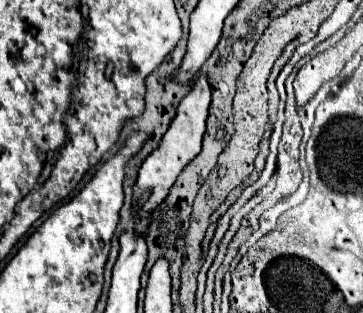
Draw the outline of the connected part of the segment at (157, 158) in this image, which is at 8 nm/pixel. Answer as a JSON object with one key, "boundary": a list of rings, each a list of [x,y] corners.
{"boundary":[[[203,74],[199,76],[199,80],[193,84],[191,92],[179,102],[177,106],[177,116],[173,118],[169,130],[165,132],[165,136],[161,138],[159,146],[145,158],[141,170],[139,170],[139,178],[137,178],[137,184],[133,188],[135,196],[133,196],[133,202],[137,202],[137,198],[149,188],[151,190],[151,196],[147,198],[147,202],[143,204],[143,208],[139,210],[139,220],[135,222],[135,228],[137,232],[145,232],[147,230],[147,224],[149,224],[149,212],[155,208],[157,202],[165,200],[169,188],[173,186],[173,182],[177,180],[177,176],[181,174],[181,170],[201,152],[201,140],[203,140],[203,134],[205,134],[205,120],[209,116],[209,104],[211,104],[211,84],[209,84],[209,78]]]}

